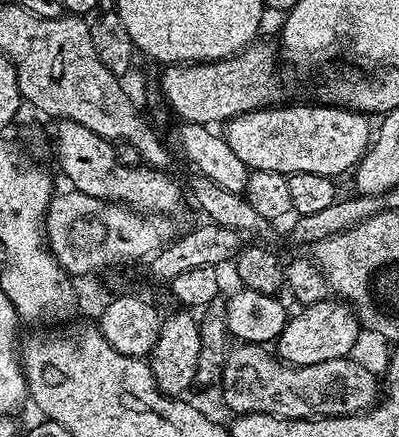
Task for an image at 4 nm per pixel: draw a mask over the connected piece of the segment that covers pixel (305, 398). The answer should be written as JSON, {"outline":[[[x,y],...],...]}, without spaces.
{"outline":[[[239,342],[228,349],[221,387],[223,386],[223,402],[232,410],[232,415],[268,414],[278,418],[317,418],[337,414],[362,414],[380,401],[380,375],[378,378],[369,367],[354,362],[354,357],[348,356],[308,366],[288,366],[272,351],[271,355],[267,350],[270,349],[266,345],[257,342]]]}

